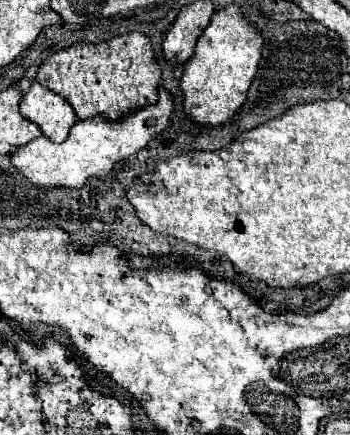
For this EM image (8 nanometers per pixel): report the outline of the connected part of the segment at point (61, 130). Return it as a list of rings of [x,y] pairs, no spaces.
[[[33,82],[21,100],[21,114],[35,122],[43,134],[53,142],[63,142],[77,122],[71,104],[57,92]]]

